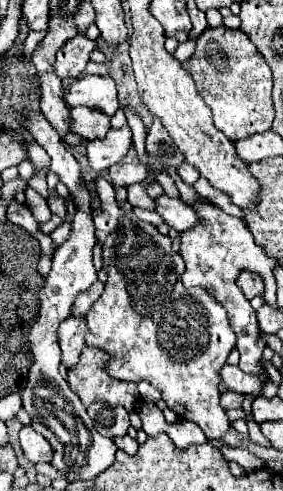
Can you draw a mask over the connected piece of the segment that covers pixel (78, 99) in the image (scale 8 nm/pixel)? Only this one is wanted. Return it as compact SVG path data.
M84 75L64 87L62 91L64 103L70 107L84 105L90 109L98 109L104 115L114 115L118 105L118 93L116 85L110 77L98 77L98 75Z

